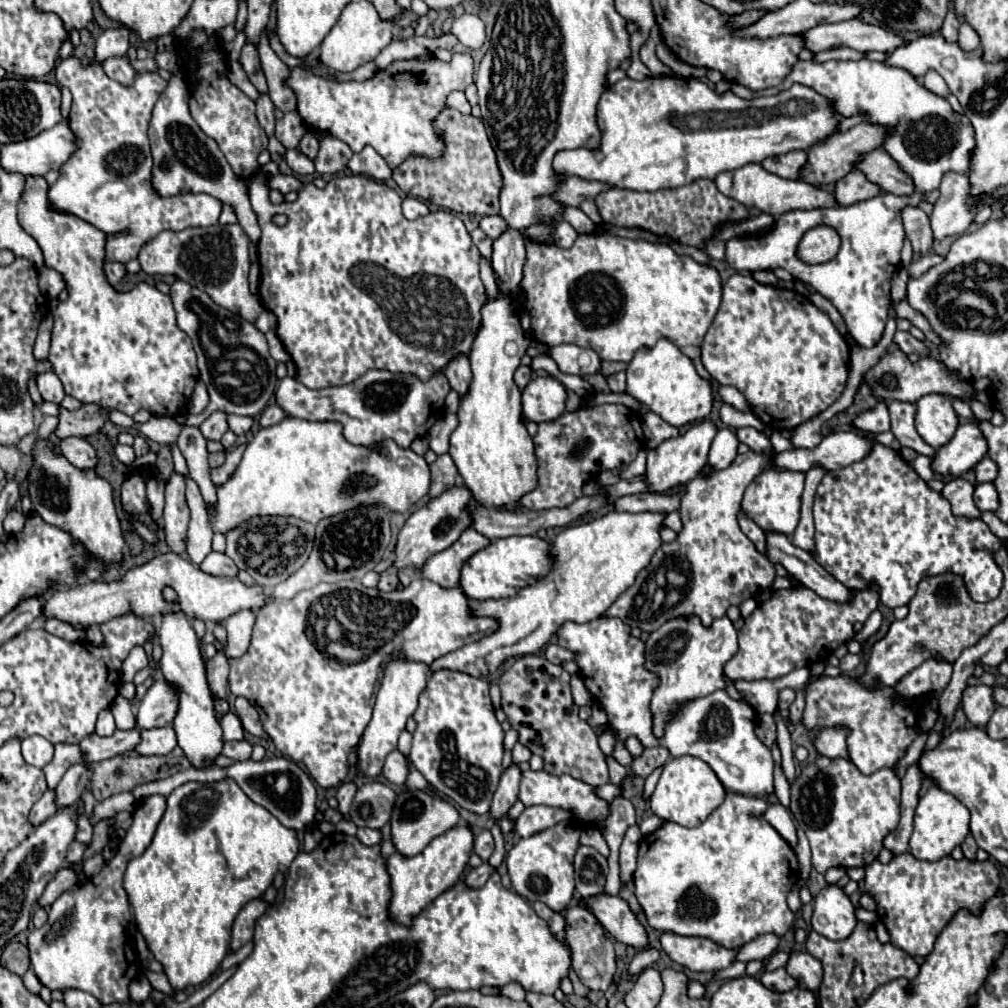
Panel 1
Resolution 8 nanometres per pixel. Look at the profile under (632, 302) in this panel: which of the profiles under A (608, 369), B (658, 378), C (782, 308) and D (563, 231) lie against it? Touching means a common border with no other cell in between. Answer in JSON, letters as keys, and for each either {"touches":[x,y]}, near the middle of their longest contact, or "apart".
{"A":{"touches":[615,360]},"B":{"touches":[672,342]},"C":{"touches":[711,322]},"D":{"touches":[566,247]}}

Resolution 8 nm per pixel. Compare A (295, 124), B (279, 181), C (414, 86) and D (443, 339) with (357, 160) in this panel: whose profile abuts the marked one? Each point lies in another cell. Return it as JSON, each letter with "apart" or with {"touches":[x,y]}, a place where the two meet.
{"A":"apart","B":"apart","C":{"touches":[378,154]},"D":{"touches":[366,176]}}

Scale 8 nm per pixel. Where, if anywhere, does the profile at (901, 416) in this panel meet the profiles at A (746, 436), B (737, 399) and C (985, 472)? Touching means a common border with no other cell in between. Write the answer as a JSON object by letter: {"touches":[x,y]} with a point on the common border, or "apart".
{"A":"apart","B":"apart","C":"apart"}

